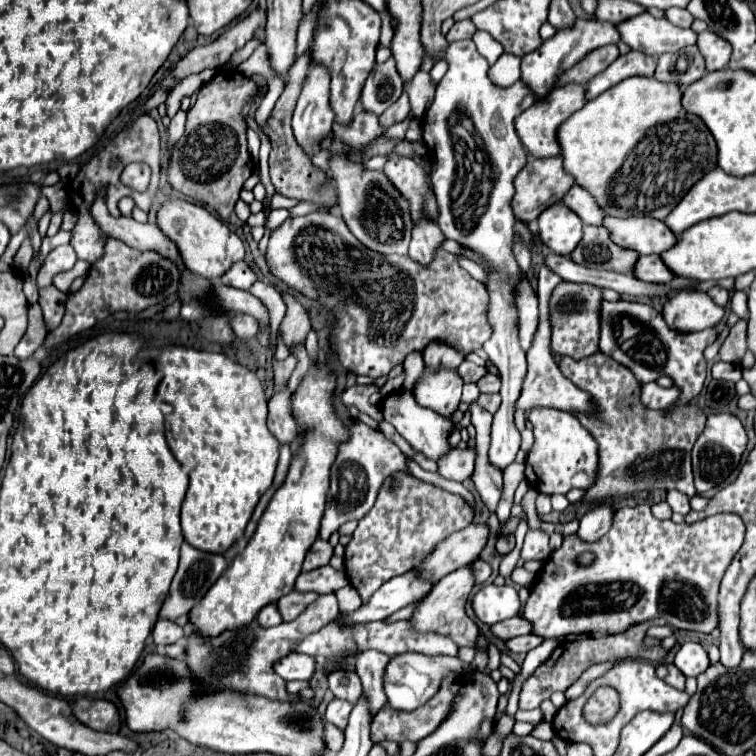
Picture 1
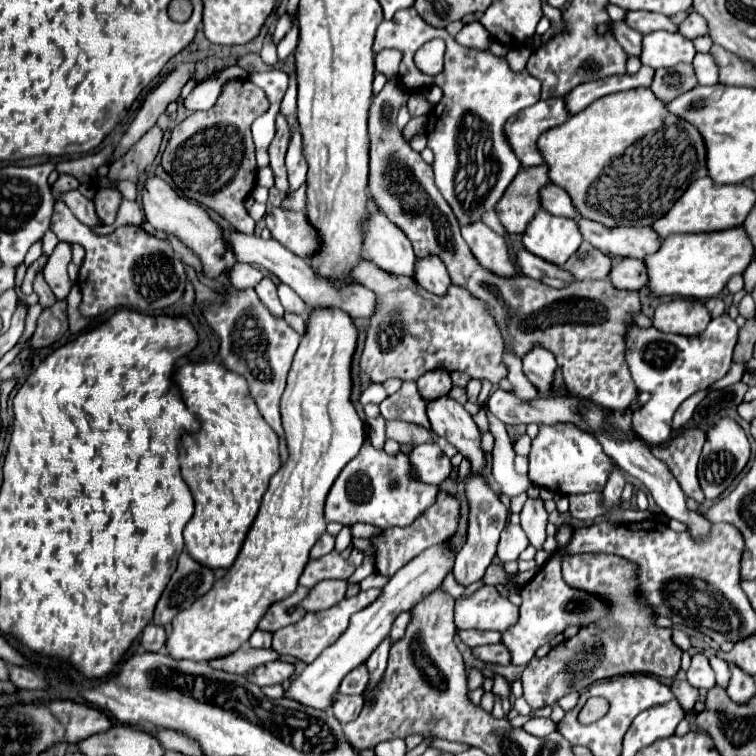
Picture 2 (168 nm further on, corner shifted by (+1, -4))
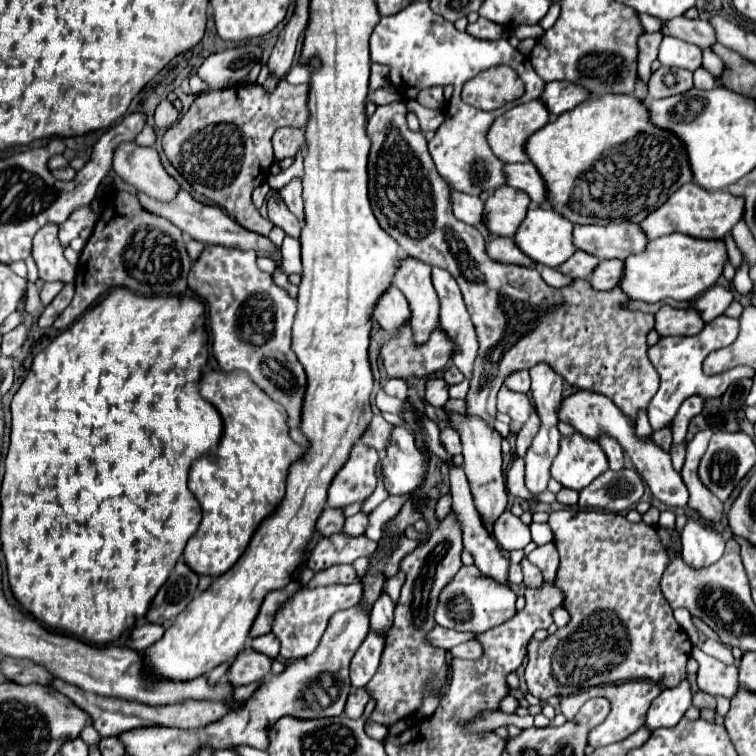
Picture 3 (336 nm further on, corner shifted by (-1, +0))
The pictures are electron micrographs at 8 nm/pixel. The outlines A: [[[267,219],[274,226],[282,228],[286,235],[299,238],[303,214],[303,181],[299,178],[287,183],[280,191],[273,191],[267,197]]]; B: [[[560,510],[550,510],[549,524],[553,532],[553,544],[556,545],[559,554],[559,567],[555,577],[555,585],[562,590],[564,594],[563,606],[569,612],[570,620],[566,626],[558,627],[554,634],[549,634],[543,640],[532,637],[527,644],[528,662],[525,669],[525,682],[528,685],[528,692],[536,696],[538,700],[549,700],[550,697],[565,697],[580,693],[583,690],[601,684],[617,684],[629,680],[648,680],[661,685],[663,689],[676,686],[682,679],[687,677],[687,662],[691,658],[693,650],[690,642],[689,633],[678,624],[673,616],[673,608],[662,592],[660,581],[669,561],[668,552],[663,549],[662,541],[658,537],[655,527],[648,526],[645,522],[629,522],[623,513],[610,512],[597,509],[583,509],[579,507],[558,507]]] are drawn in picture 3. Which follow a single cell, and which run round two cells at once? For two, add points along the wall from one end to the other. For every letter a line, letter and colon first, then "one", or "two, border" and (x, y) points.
A: two, border (279, 191), (281, 200), (301, 224)
B: one

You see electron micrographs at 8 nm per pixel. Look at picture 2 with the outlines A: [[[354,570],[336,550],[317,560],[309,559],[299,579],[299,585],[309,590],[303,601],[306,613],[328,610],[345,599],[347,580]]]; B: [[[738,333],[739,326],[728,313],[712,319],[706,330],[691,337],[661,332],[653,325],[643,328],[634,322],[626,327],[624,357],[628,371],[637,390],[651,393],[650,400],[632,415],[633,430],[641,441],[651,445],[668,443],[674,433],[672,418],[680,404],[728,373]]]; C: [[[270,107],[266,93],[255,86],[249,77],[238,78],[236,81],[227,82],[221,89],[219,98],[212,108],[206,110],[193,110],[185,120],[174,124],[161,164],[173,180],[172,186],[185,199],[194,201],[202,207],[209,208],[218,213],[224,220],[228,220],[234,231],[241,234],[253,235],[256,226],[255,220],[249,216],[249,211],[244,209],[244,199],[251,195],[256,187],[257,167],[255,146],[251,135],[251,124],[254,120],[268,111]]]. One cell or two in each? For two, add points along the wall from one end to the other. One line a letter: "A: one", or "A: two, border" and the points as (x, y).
A: two, border (346, 581), (341, 579), (323, 579), (318, 581), (309, 591)
B: one
C: one

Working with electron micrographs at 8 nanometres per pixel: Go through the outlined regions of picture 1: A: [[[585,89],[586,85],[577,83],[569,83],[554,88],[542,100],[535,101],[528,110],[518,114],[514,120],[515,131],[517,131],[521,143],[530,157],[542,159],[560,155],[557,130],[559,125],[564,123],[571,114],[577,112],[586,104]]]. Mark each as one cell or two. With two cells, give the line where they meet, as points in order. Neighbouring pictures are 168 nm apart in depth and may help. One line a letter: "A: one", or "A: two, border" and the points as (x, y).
A: one

